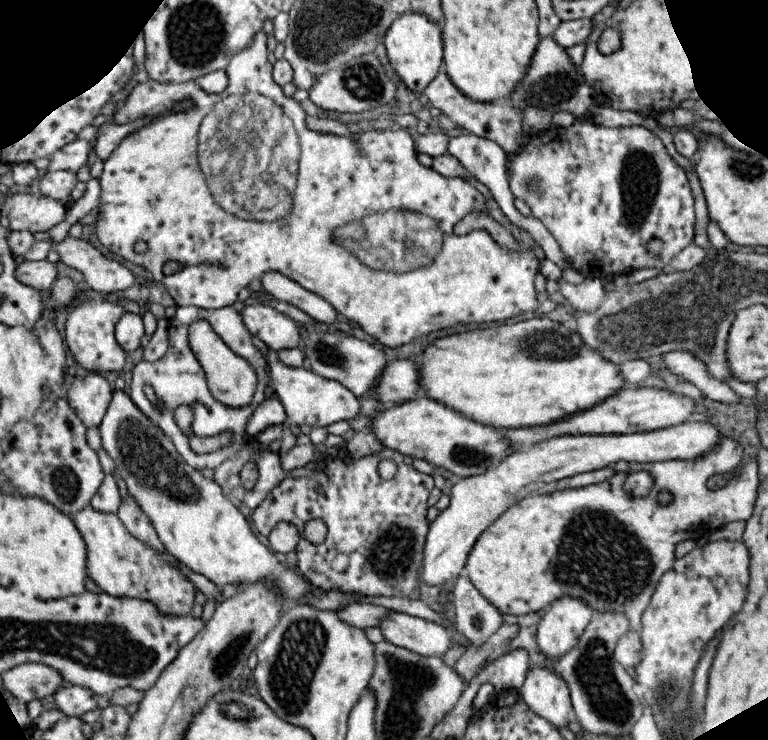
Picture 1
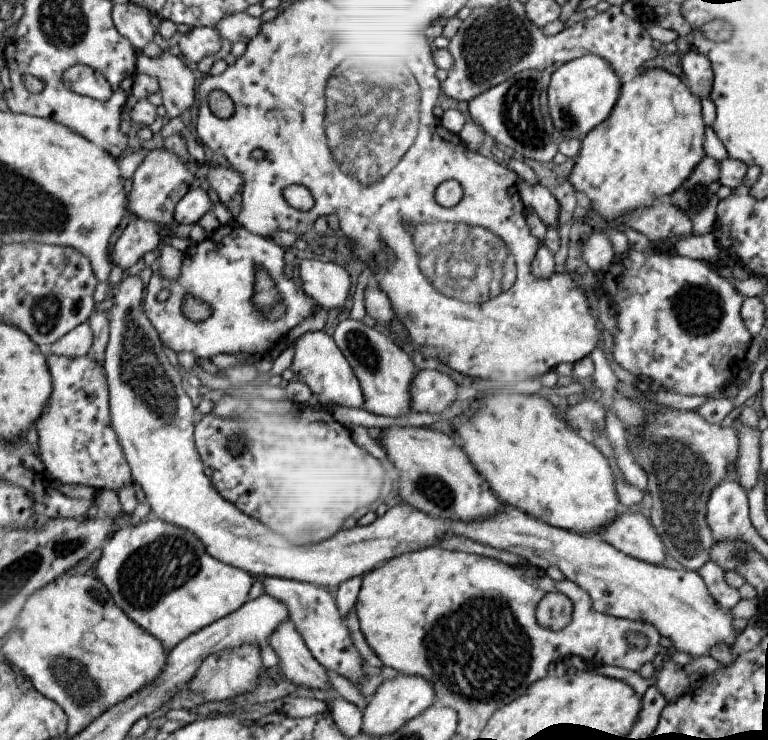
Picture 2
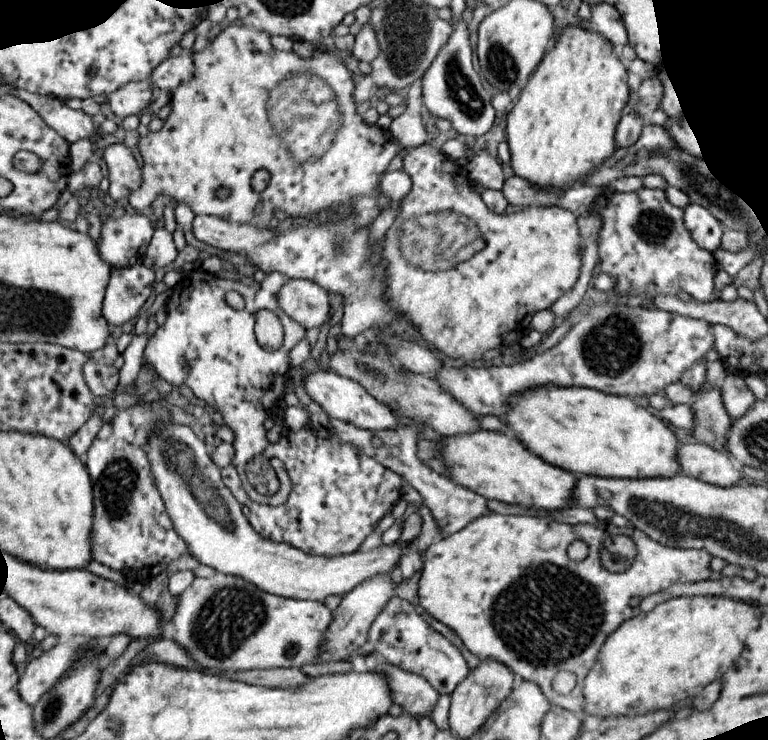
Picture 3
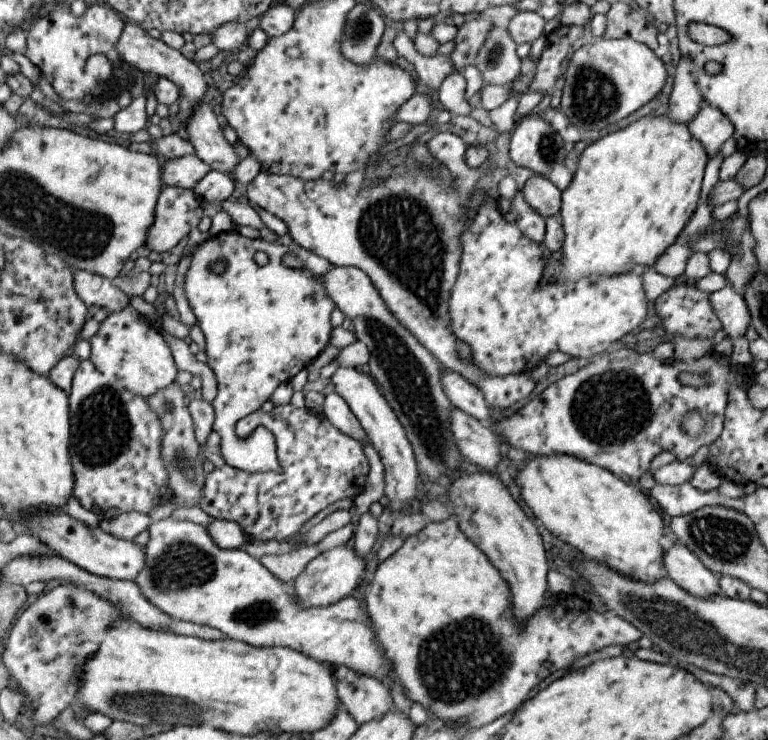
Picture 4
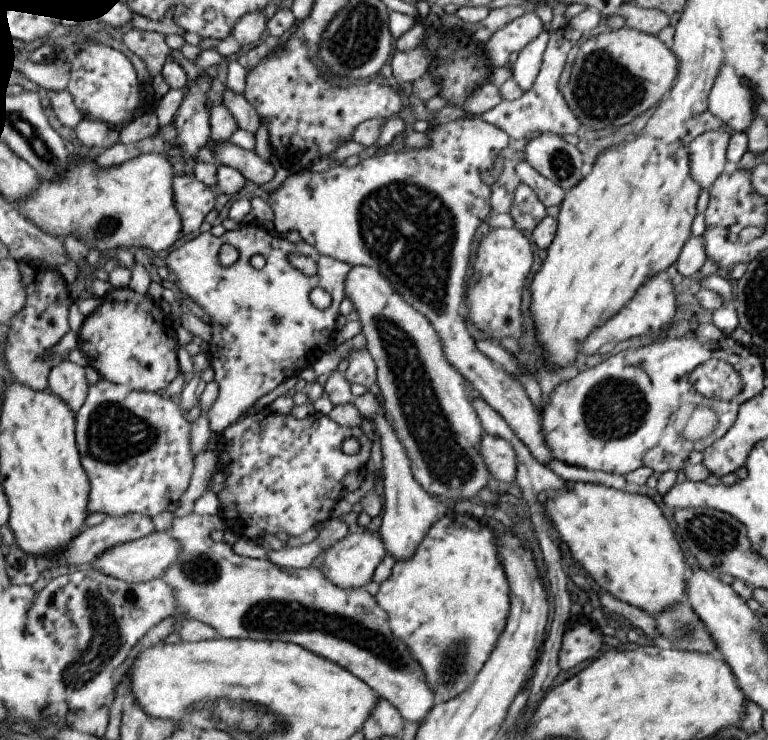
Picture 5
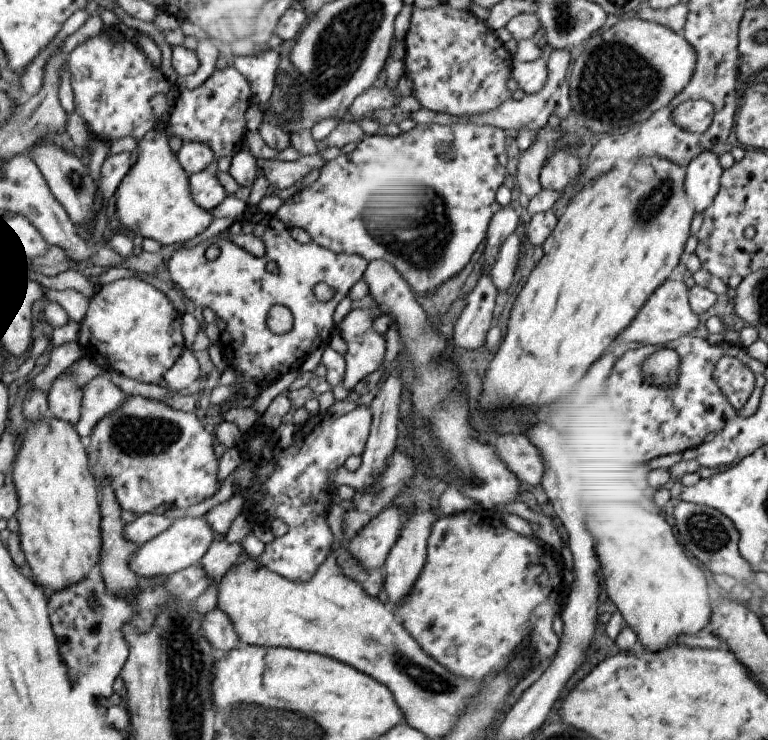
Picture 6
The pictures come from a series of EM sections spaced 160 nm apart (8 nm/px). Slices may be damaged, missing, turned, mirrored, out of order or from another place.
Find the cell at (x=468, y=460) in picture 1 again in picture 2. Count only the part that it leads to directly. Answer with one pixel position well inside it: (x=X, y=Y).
(x=434, y=476)

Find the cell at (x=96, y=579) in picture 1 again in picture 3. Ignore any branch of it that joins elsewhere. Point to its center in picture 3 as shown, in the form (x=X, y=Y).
(x=131, y=532)

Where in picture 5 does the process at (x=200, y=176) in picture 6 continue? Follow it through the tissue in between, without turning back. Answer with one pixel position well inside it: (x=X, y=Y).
(x=194, y=201)

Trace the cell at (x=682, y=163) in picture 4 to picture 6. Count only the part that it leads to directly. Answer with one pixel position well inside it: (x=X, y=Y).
(x=615, y=244)

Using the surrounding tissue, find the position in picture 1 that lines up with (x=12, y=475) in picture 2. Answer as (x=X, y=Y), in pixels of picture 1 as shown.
(x=118, y=650)

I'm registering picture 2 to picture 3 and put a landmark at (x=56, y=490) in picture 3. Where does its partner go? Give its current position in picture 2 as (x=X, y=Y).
(x=26, y=402)

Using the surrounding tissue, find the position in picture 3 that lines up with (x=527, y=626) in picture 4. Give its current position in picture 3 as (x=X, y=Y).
(x=592, y=575)

